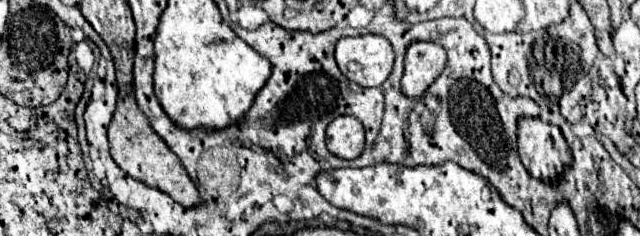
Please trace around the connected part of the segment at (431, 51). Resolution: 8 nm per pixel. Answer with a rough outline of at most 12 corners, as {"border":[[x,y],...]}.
{"border":[[435,42],[407,48],[401,92],[421,96],[447,66]]}

